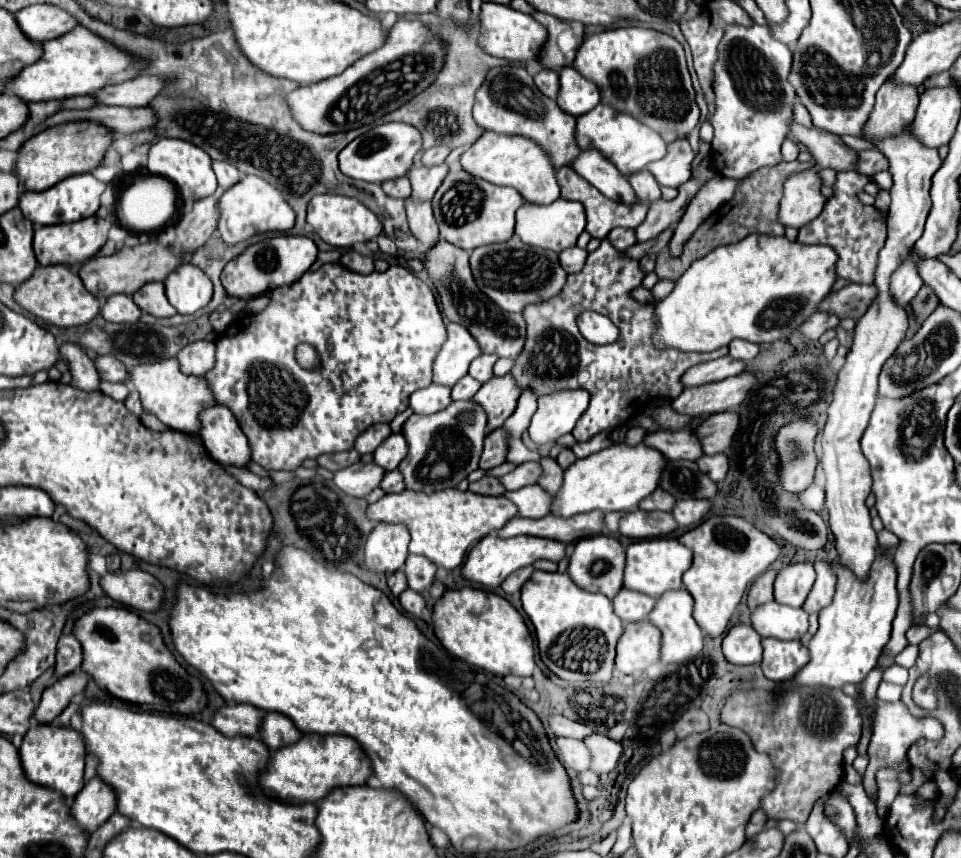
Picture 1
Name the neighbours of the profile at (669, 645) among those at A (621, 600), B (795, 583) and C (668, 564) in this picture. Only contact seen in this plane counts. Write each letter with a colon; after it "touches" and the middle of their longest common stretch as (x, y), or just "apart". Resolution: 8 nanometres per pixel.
A: touches (652, 608)
B: apart
C: touches (668, 591)

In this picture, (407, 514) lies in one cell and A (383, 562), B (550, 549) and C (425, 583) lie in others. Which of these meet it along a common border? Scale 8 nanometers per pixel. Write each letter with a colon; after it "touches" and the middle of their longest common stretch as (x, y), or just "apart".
A: touches (405, 530)
B: touches (474, 544)
C: touches (426, 558)

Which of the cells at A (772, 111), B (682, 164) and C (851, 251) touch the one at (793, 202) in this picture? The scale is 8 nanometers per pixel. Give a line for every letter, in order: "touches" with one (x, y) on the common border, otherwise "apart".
A: apart
B: apart
C: touches (815, 217)

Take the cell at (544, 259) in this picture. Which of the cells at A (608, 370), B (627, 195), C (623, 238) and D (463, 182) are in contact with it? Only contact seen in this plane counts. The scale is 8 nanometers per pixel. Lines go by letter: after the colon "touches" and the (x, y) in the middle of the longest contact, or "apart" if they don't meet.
A: touches (548, 298)
B: apart
C: apart
D: touches (492, 243)

